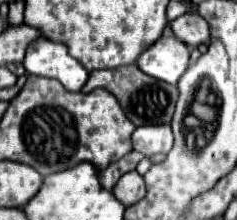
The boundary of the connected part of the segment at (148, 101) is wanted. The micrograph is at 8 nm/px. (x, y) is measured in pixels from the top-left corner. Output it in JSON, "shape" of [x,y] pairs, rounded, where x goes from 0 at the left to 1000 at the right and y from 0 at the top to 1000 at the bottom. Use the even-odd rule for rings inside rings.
{"shape":[[[578,295],[502,305],[485,323],[392,323],[376,341],[376,368],[359,377],[350,414],[384,423],[409,395],[468,414],[494,441],[502,477],[519,486],[527,523],[578,577],[586,568],[722,559],[722,532],[730,532],[730,505],[738,505],[738,468],[747,468],[747,441],[755,441],[755,414],[747,414],[738,386],[713,386],[713,377],[688,377],[671,359],[646,359],[646,350],[612,341]]]}

